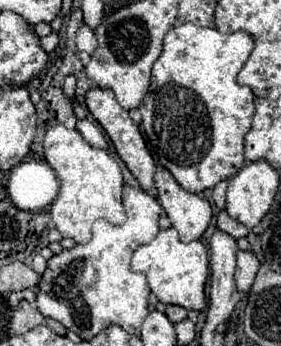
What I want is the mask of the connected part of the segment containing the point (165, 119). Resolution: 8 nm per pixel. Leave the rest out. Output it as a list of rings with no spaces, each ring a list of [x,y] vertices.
[[[182,24],[164,36],[164,50],[152,68],[150,92],[140,104],[142,128],[150,150],[160,166],[168,168],[184,190],[204,192],[220,180],[232,178],[244,166],[244,134],[250,130],[254,114],[254,94],[236,82],[238,72],[248,62],[254,42],[246,32],[222,34],[214,28]]]

